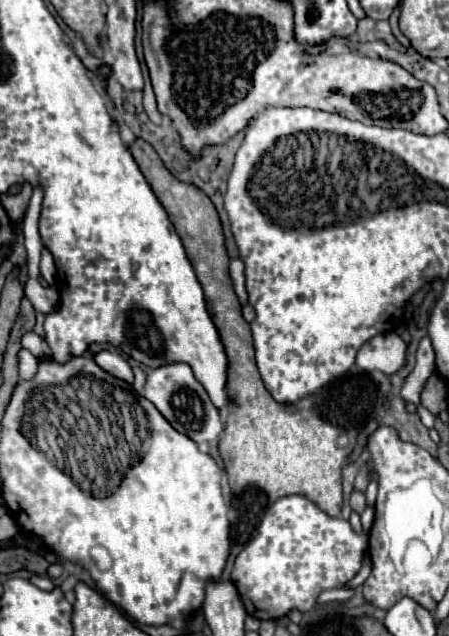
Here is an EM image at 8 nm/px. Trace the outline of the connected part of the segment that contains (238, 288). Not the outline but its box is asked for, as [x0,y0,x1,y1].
[230,259,248,305]

